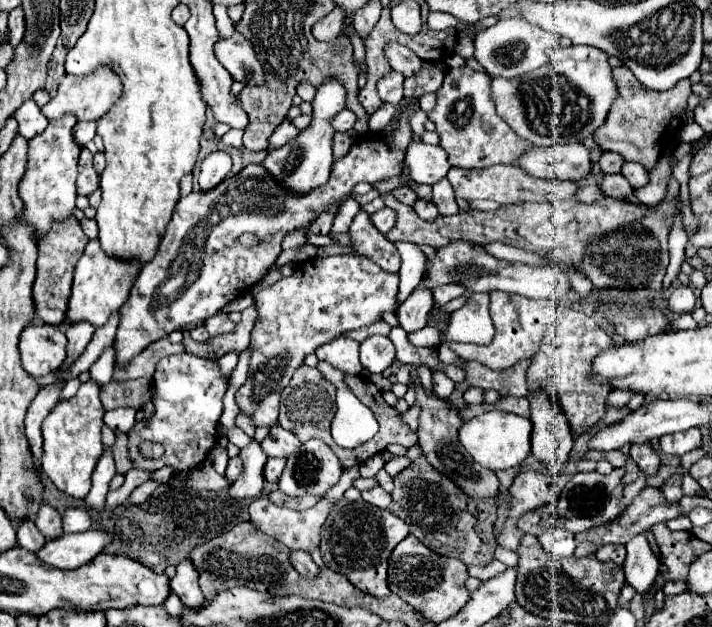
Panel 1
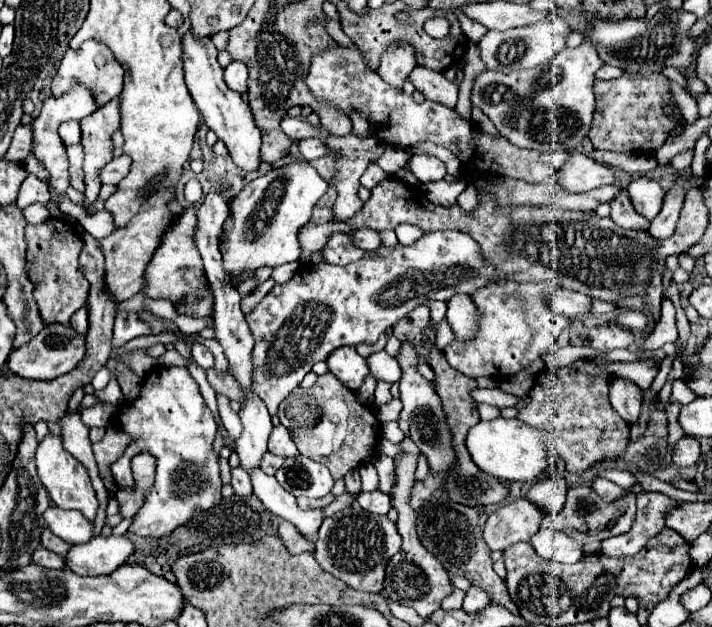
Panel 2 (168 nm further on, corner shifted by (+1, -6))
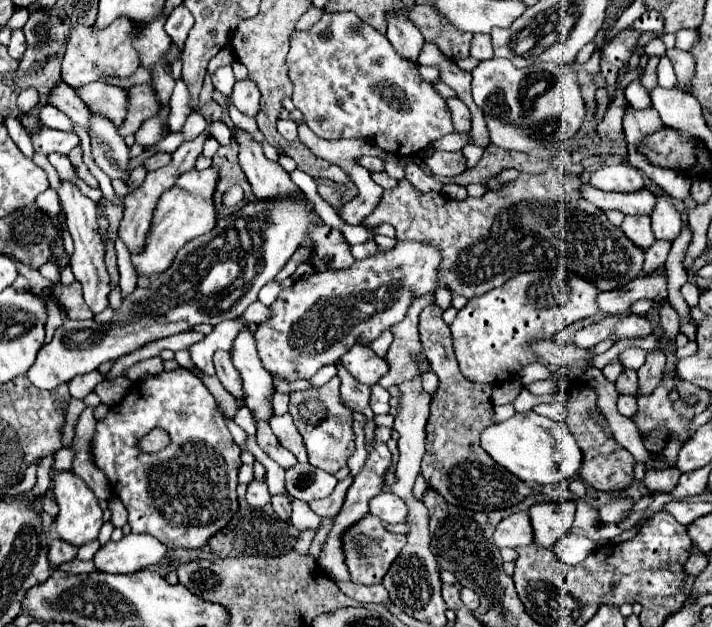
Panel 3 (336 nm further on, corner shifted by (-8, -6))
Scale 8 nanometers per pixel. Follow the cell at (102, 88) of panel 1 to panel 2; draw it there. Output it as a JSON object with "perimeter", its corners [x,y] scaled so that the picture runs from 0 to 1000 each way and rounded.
{"perimeter":[[[125,62],[122,69],[117,69],[111,75],[111,81],[103,81],[100,75],[94,75],[86,100],[83,100],[83,110],[74,123],[74,132],[72,132],[72,145],[74,152],[88,152],[97,139],[103,139],[105,132],[111,136],[119,136],[125,139],[131,148],[133,148],[133,161],[136,167],[147,167],[153,164],[159,155],[170,152],[173,145],[173,104],[164,100],[164,94],[156,88],[156,78],[147,72],[147,69],[139,69],[136,62]]]}

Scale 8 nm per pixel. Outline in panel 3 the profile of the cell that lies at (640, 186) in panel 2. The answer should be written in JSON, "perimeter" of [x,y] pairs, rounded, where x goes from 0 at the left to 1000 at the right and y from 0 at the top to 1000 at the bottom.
{"perimeter":[[[921,311],[921,327],[913,340],[913,349],[916,349],[916,368],[919,368],[921,381],[947,384],[952,378],[958,349],[938,311]]]}

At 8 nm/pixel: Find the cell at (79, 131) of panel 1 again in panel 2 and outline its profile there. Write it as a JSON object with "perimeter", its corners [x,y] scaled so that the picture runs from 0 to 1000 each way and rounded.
{"perimeter":[[[94,193],[83,199],[83,215],[91,231],[108,231],[114,228],[114,206],[108,193]]]}

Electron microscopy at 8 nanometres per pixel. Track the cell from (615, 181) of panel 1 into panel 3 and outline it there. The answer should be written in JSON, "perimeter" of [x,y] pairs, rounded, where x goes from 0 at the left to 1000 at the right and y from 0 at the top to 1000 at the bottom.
{"perimeter":[[[879,343],[874,352],[874,368],[902,397],[913,394],[919,384],[910,343]]]}

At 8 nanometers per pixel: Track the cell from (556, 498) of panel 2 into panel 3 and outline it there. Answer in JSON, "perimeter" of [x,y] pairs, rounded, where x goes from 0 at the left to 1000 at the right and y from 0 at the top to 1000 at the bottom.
{"perimeter":[[[809,799],[750,802],[742,818],[750,841],[750,866],[761,872],[775,872],[781,860],[801,847],[809,818]]]}

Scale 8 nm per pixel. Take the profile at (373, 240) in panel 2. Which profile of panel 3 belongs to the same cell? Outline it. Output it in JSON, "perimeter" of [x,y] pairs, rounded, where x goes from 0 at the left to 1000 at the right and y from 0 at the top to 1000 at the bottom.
{"perimeter":[[[517,381],[514,388],[494,391],[494,394],[492,394],[492,400],[494,400],[497,413],[511,413],[511,410],[517,410],[517,407],[525,407],[525,404],[528,404],[528,397],[531,397],[531,391],[528,391],[528,384],[525,384],[525,381]]]}

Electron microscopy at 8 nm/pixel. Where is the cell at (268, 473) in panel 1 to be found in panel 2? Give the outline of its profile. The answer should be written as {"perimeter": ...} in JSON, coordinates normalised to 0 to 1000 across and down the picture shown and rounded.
{"perimeter":[[[375,719],[375,726],[369,726],[369,738],[364,745],[367,745],[369,754],[386,758],[386,751],[397,742],[397,735],[400,735],[400,729],[392,729],[392,726],[383,726],[383,722]]]}

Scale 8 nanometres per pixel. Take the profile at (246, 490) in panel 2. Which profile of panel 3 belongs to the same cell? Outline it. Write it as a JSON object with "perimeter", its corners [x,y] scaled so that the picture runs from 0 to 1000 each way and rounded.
{"perimeter":[[[357,764],[357,767],[348,774],[346,799],[348,799],[351,809],[371,809],[374,802],[379,802],[379,786],[376,786],[374,767]]]}

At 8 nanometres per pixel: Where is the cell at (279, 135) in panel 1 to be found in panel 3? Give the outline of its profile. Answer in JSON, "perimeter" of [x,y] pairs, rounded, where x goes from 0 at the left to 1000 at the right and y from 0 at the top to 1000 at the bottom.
{"perimeter":[[[508,247],[508,250],[503,250],[503,263],[514,266],[520,276],[525,276],[525,273],[539,273],[539,260],[537,260],[531,250]]]}

